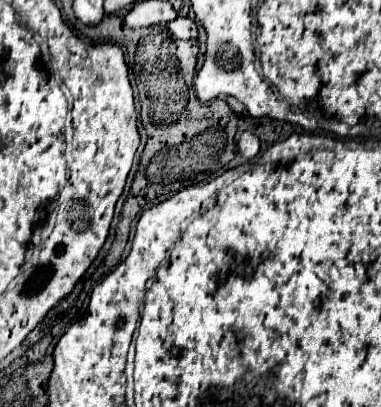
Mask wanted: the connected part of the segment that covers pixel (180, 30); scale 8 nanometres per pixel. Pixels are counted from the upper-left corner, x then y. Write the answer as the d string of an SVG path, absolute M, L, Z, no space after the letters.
M176 17L174 21L168 23L168 29L170 33L176 37L176 39L188 39L188 41L196 41L198 37L198 29L196 29L196 23L188 17Z

